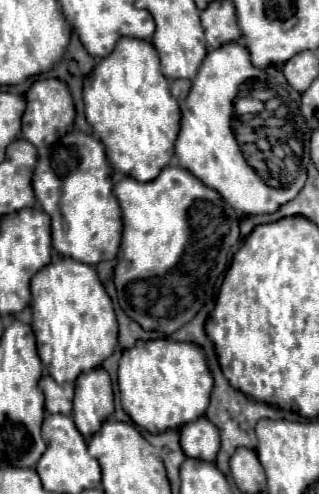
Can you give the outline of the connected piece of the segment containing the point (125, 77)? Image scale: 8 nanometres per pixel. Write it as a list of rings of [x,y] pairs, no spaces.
[[[131,37],[119,39],[115,51],[107,59],[101,59],[85,79],[83,101],[85,117],[101,139],[107,161],[115,171],[139,181],[153,181],[169,165],[181,113],[151,43]]]

